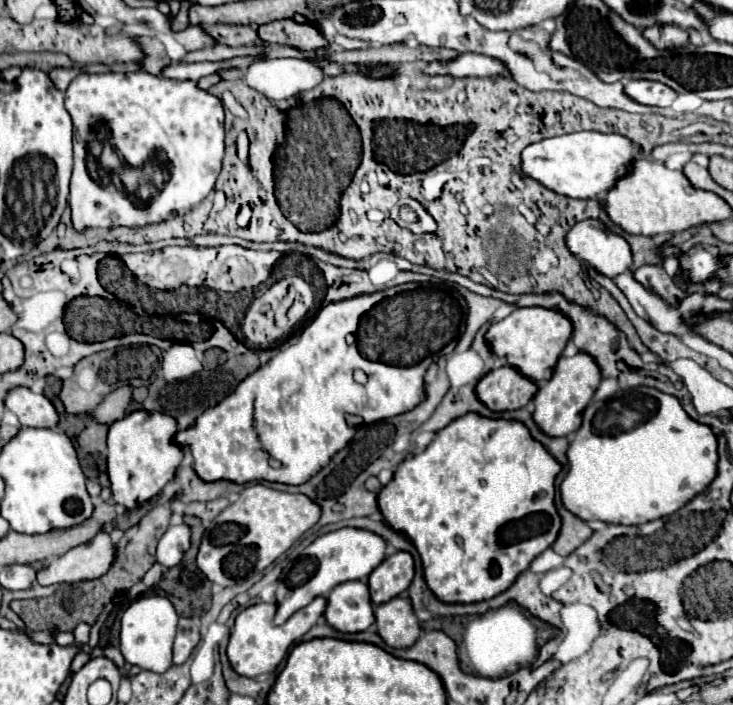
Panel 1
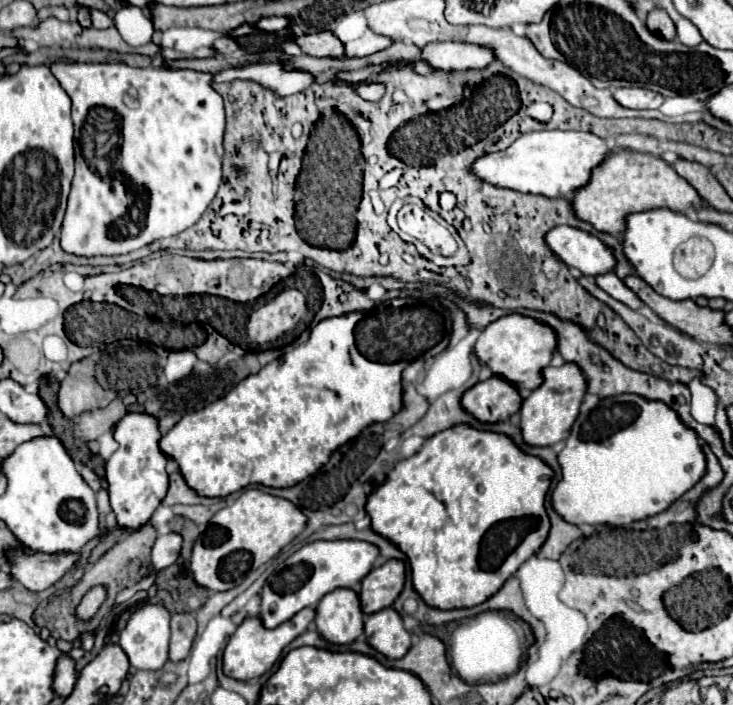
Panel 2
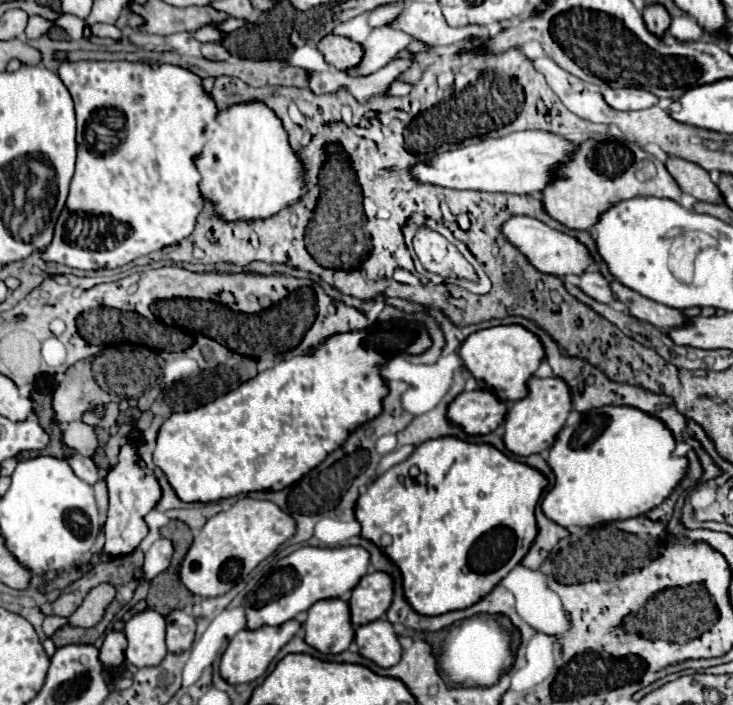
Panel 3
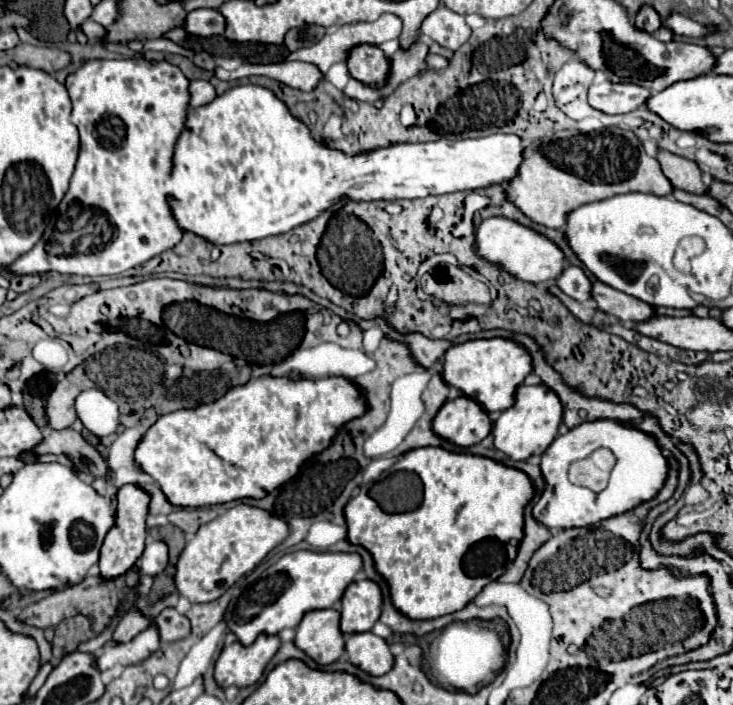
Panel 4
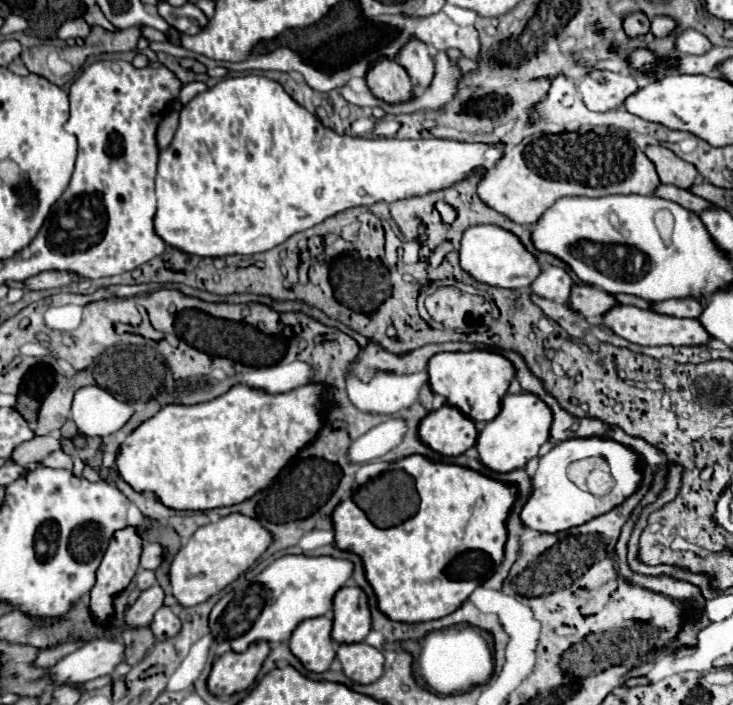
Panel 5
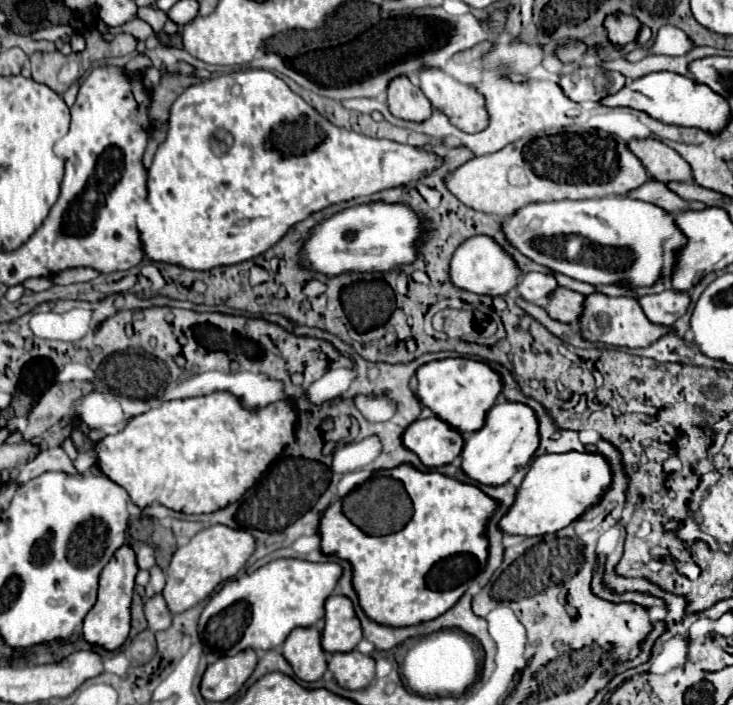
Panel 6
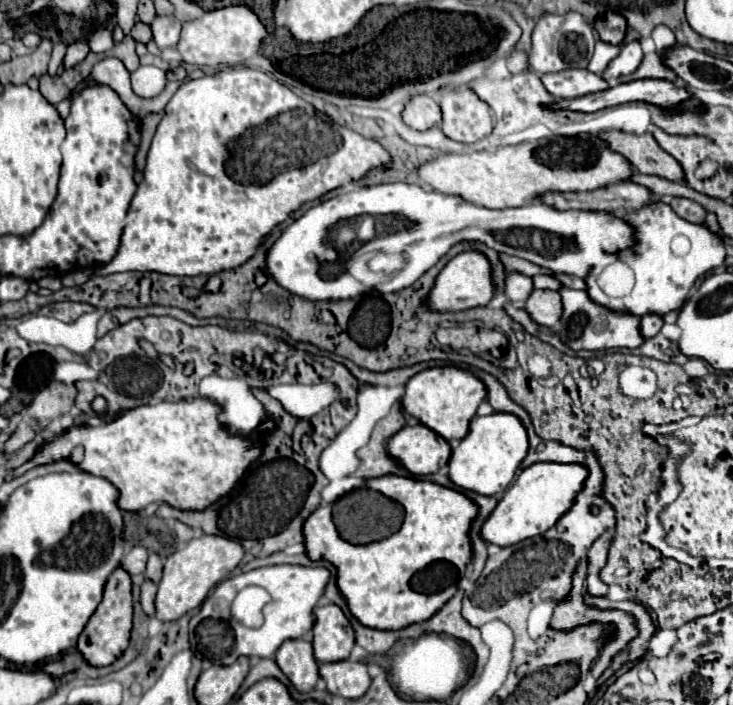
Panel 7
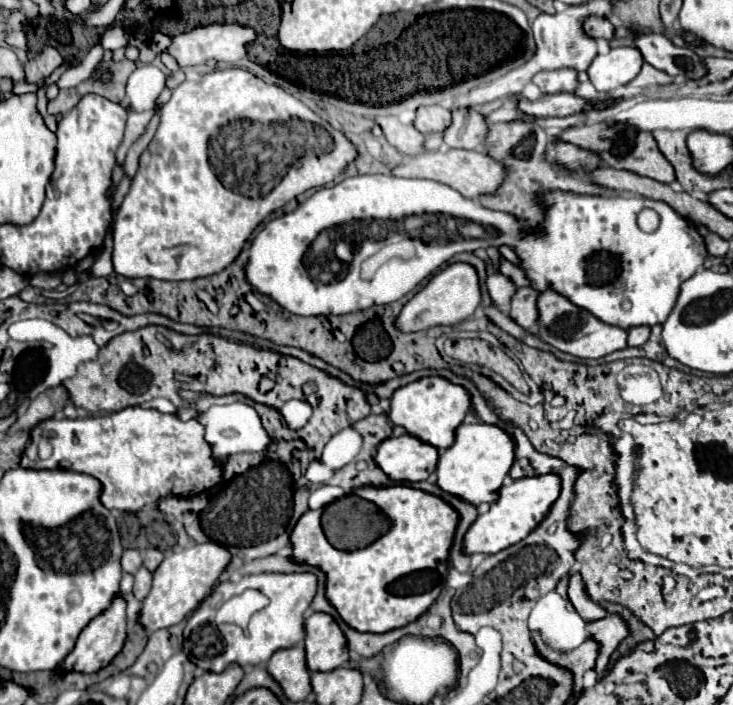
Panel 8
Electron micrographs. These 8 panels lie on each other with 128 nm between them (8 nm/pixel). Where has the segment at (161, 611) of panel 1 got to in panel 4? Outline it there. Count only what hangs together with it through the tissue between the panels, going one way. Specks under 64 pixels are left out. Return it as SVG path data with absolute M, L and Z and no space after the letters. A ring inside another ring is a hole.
M150 620L150 626L140 634L136 634L130 642L126 644L108 642L104 646L104 652L96 658L96 668L108 670L114 664L120 664L120 666L140 664L146 658L150 658L158 650L158 646L160 646L160 634L158 634L156 622Z

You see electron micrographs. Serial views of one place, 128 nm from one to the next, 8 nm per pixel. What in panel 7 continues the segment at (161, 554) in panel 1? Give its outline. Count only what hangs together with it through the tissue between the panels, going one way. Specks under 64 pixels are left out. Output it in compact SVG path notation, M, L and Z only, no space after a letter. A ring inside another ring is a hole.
M134 546L122 560L122 566L130 574L144 574L146 570L146 560L148 560L148 550L142 546Z

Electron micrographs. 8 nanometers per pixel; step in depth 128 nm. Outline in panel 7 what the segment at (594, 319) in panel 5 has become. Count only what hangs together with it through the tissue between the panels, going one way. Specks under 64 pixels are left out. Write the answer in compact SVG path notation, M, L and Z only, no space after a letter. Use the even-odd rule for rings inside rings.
M534 290L526 302L530 316L542 326L554 326L562 316L562 298L556 290Z

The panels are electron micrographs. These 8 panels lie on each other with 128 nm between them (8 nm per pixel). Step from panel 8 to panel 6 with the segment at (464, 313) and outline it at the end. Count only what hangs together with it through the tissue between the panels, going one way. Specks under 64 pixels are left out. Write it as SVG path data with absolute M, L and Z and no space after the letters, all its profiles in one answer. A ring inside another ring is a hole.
M478 234L468 240L464 240L458 250L454 252L454 258L450 262L450 278L458 288L464 288L474 294L486 294L486 296L504 296L512 288L516 288L518 280L522 276L522 270L518 268L516 260L490 236Z

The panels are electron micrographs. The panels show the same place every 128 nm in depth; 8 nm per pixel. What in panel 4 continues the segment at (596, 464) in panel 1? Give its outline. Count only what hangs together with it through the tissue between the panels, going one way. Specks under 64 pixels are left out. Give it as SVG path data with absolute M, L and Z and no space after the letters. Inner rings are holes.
M610 418L582 422L576 428L568 430L564 436L558 436L548 446L548 450L542 454L540 468L546 478L546 490L542 492L540 500L532 508L532 514L540 524L544 524L548 528L590 526L590 524L598 524L606 518L612 518L616 514L624 514L624 512L640 506L642 502L656 498L668 476L668 460L662 454L662 448L658 446L658 442L642 430L638 430L626 422L618 422L618 420L610 420ZM600 446L612 448L612 452L616 456L616 464L612 468L608 486L596 494L588 488L574 486L568 480L568 468L574 460L588 458Z

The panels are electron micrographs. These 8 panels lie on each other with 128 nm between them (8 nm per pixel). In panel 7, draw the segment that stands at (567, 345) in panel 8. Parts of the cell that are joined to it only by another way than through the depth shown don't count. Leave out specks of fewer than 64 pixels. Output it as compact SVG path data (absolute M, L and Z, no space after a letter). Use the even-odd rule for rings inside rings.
M560 288L564 296L564 314L558 324L558 336L572 350L610 350L610 348L638 348L644 342L640 334L640 316L630 312L616 312L596 304L586 290Z

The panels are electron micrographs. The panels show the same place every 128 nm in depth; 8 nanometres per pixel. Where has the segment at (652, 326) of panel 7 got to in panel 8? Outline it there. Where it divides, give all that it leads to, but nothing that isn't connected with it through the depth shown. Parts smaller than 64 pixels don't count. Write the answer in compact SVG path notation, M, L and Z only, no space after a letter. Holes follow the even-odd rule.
M636 326L628 330L628 346L642 346L650 338L648 326Z

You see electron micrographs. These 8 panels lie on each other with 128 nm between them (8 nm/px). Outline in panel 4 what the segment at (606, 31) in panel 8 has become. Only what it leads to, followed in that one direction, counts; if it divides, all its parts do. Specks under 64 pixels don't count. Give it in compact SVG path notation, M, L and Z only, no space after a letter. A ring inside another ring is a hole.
M644 6L636 16L636 26L654 34L662 26L662 18L652 6Z

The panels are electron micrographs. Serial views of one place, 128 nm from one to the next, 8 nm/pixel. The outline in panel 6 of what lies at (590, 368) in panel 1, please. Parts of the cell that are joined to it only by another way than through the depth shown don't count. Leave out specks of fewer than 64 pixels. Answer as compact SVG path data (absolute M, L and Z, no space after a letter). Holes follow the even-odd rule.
M504 402L494 404L488 412L486 424L468 436L462 450L462 470L476 482L488 486L506 484L520 468L528 466L540 446L538 418L528 404Z

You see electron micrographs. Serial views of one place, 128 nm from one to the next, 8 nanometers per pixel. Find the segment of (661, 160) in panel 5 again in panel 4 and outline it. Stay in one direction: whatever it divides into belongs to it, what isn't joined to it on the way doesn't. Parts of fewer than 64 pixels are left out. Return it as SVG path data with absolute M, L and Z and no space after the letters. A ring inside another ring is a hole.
M660 150L658 162L662 166L662 172L668 176L674 188L692 192L692 194L706 194L708 186L702 182L702 172L694 160L676 156L672 152Z

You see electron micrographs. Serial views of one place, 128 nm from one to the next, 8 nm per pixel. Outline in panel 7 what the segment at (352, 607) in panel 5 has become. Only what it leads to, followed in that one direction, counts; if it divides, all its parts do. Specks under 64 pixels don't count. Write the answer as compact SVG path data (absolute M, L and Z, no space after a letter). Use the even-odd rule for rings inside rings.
M336 604L318 606L314 610L314 656L318 662L338 662L350 656L354 646L354 630L342 608Z

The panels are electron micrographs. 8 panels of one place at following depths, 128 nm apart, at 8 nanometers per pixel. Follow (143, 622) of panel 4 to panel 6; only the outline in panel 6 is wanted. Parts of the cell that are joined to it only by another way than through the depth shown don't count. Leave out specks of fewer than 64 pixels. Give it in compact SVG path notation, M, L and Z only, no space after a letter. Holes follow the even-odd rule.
M154 566L150 570L150 582L146 586L146 598L152 598L152 596L160 594L162 590L164 590L164 572L158 566Z

